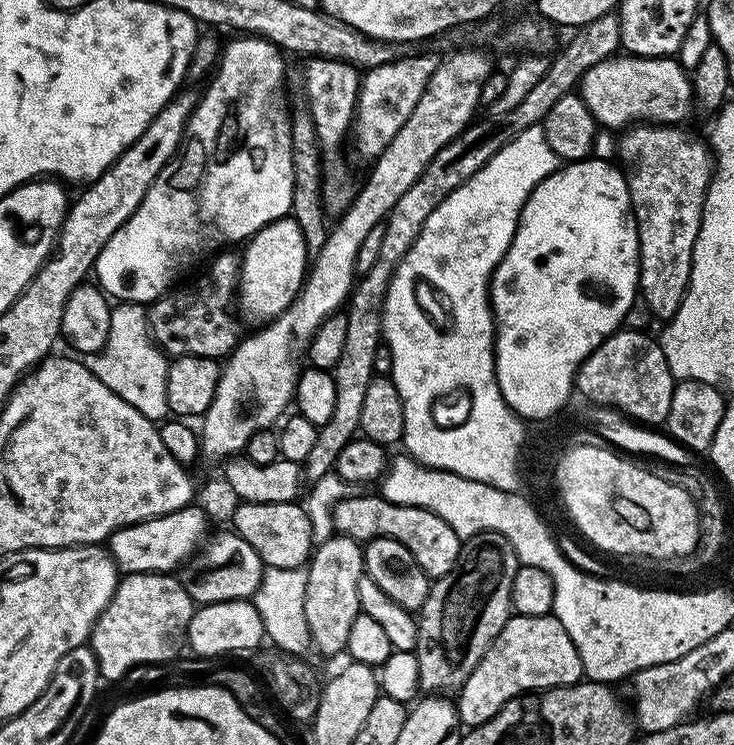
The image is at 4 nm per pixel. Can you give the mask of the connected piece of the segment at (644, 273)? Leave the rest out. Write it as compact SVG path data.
M637 122L619 133L619 163L632 199L640 243L638 292L660 322L672 319L688 289L704 196L714 175L709 145L682 129L671 124Z

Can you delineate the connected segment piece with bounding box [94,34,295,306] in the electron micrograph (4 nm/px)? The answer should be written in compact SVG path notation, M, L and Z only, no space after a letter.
M241 35L240 40L232 40L223 45L219 55L219 61L210 79L207 81L208 89L196 101L196 109L188 118L188 125L184 128L184 135L180 147L171 162L168 163L154 178L146 198L138 206L138 210L120 229L112 235L110 242L102 246L102 254L98 254L94 269L94 280L102 289L105 296L116 302L125 304L142 304L151 306L155 300L167 296L173 291L175 282L179 276L184 276L199 260L207 261L213 254L219 253L225 246L236 246L247 241L258 230L262 230L268 224L289 215L292 210L292 195L294 194L294 162L291 161L291 119L286 115L286 100L284 104L284 60L281 49L277 48L269 40L261 40L258 36Z

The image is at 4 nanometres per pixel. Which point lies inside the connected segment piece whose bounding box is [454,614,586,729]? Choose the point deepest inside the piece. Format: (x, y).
(531, 653)

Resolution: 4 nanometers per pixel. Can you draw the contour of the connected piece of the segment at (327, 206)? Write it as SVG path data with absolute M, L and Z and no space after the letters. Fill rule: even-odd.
M312 58L304 68L304 89L302 95L308 101L309 113L313 126L316 128L322 153L321 198L323 208L329 217L339 218L354 202L358 189L358 180L352 177L344 156L340 153L340 143L344 135L349 135L356 115L356 99L360 96L361 69L354 64L347 64L344 60L328 60Z

